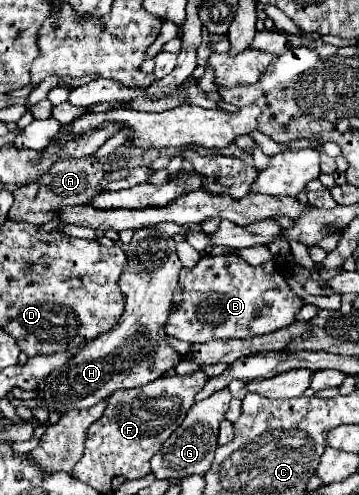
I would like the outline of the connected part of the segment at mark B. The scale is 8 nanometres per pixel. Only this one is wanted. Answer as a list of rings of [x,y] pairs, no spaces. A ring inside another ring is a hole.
[[[204,254],[194,268],[182,268],[182,302],[166,322],[166,334],[186,342],[208,342],[222,338],[252,338],[290,326],[304,300],[288,286],[288,266],[266,262],[252,266],[238,254]]]

